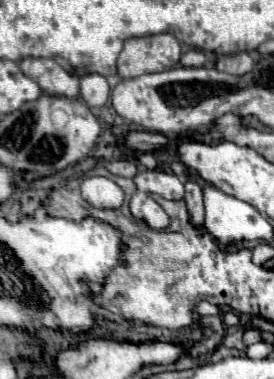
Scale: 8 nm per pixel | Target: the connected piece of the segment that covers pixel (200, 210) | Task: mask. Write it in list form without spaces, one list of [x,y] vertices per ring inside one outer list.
[[[188,180],[186,182],[186,194],[184,200],[188,204],[188,212],[190,212],[190,220],[194,226],[202,226],[204,224],[204,206],[202,206],[202,188]]]

